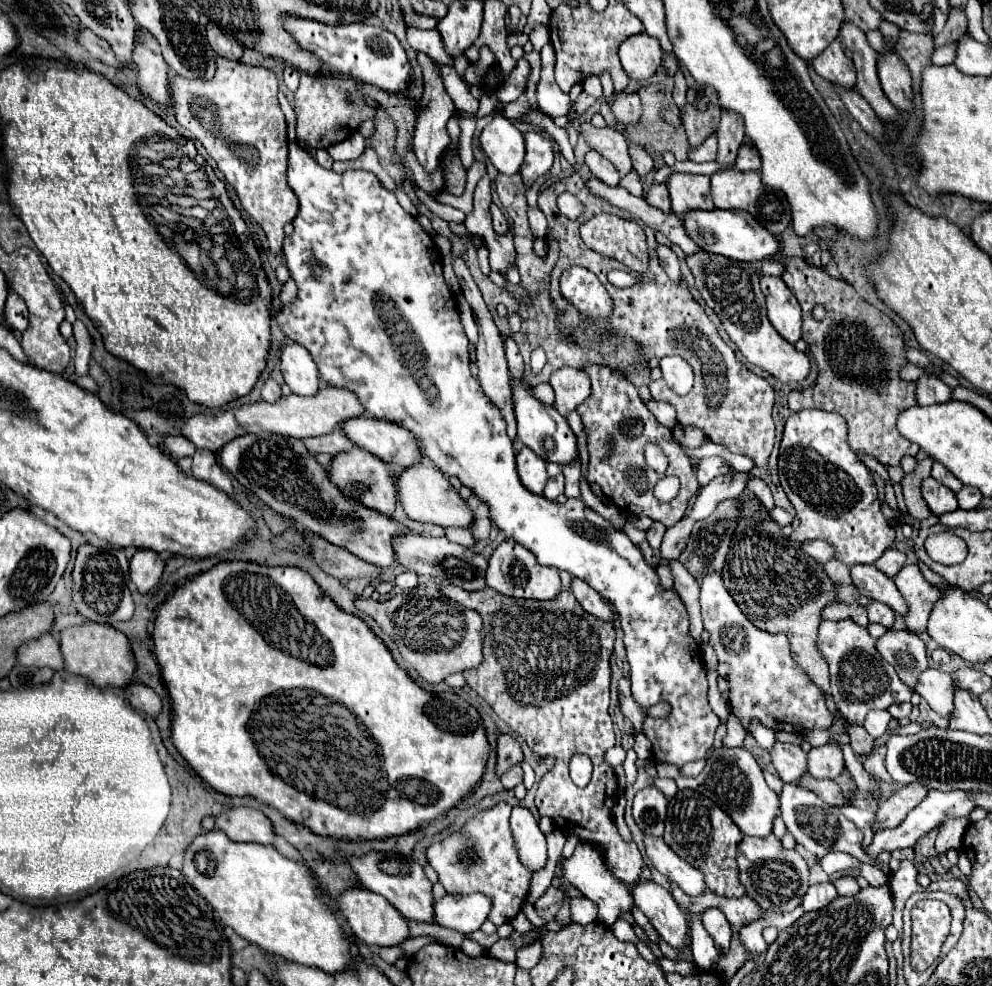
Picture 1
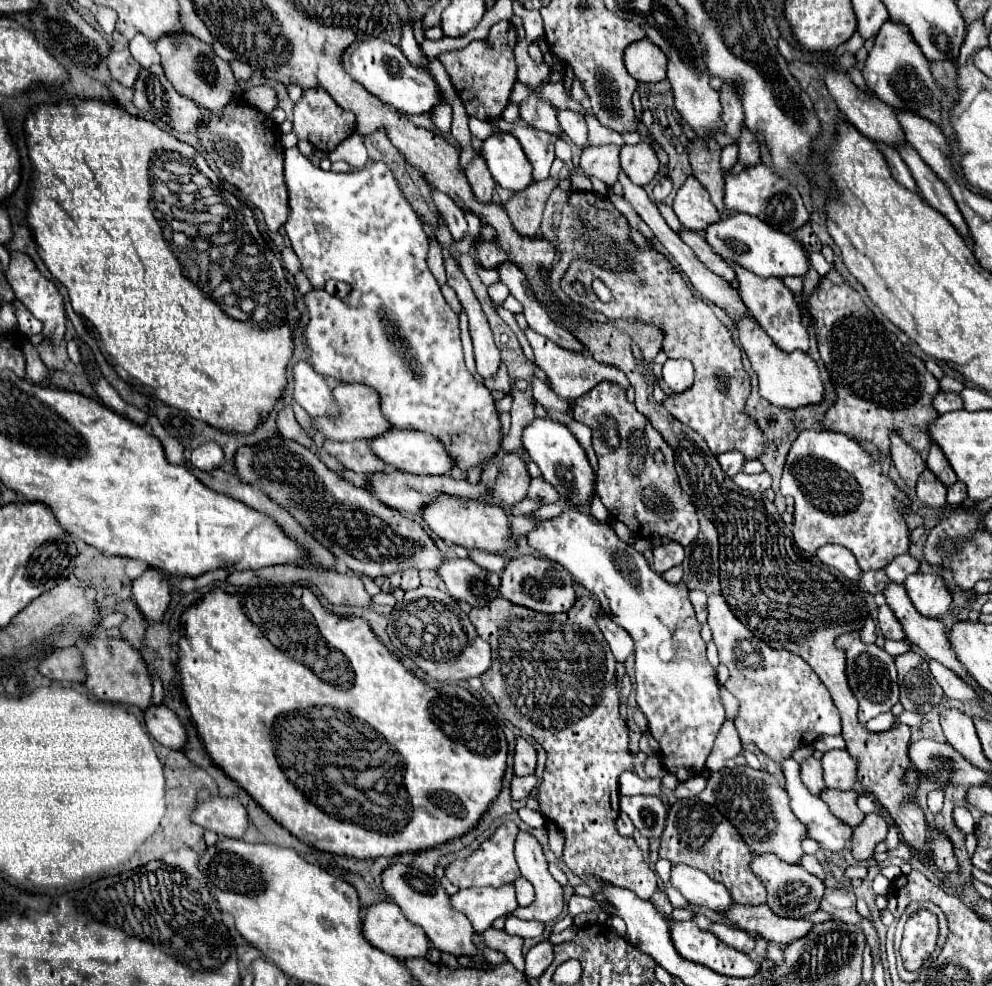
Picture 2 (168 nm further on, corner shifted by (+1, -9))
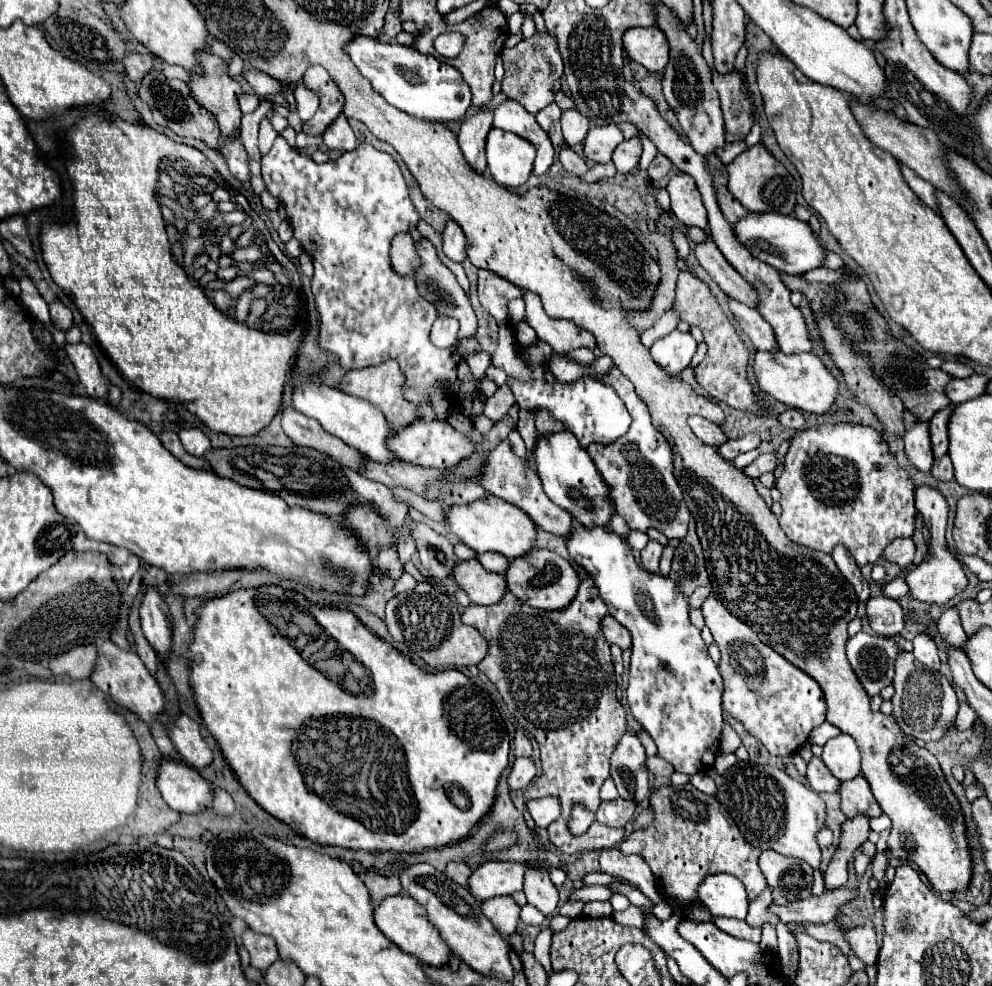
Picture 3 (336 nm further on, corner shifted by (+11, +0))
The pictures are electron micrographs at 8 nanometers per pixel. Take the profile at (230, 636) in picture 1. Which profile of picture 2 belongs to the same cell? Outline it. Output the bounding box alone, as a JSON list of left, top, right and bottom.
[177,586,507,858]

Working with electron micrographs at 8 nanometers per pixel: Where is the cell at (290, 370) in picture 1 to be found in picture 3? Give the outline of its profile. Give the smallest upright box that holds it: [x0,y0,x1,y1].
[293,381,399,463]

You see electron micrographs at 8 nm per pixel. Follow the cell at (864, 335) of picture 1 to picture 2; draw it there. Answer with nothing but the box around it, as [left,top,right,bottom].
[805,270,939,458]

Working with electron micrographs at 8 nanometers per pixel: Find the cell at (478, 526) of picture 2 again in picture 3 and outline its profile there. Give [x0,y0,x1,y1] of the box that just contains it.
[447,495,537,559]

